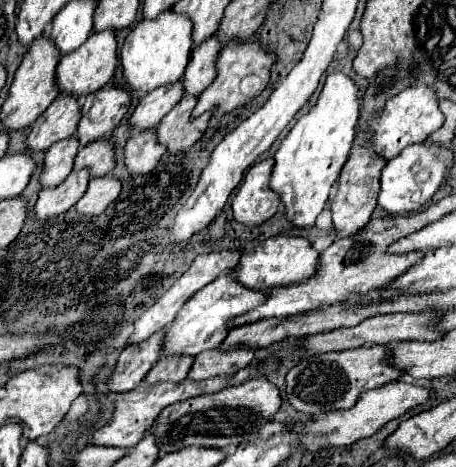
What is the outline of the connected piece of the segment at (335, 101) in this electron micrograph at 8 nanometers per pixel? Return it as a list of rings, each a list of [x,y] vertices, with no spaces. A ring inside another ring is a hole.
[[[343,72],[327,74],[315,106],[311,106],[309,112],[295,122],[295,126],[275,152],[271,188],[281,194],[287,218],[295,226],[311,228],[315,224],[315,218],[323,210],[329,190],[347,160],[351,142],[355,138],[357,120],[359,120],[357,84]]]

